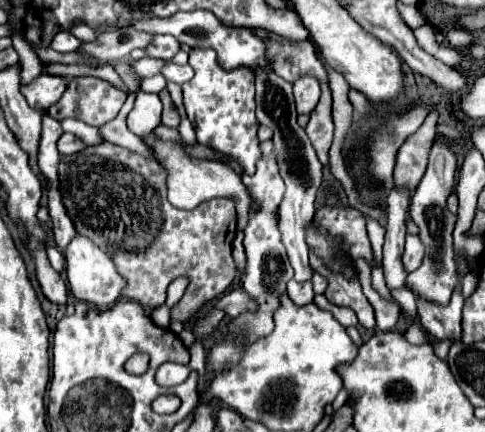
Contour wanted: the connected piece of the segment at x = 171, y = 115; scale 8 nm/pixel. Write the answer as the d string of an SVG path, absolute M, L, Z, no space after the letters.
M164 88L158 96L160 96L162 104L164 104L164 110L162 110L162 124L166 124L168 128L178 128L178 126L180 126L180 114L178 114L178 110L176 110L172 98L170 98L170 92Z

